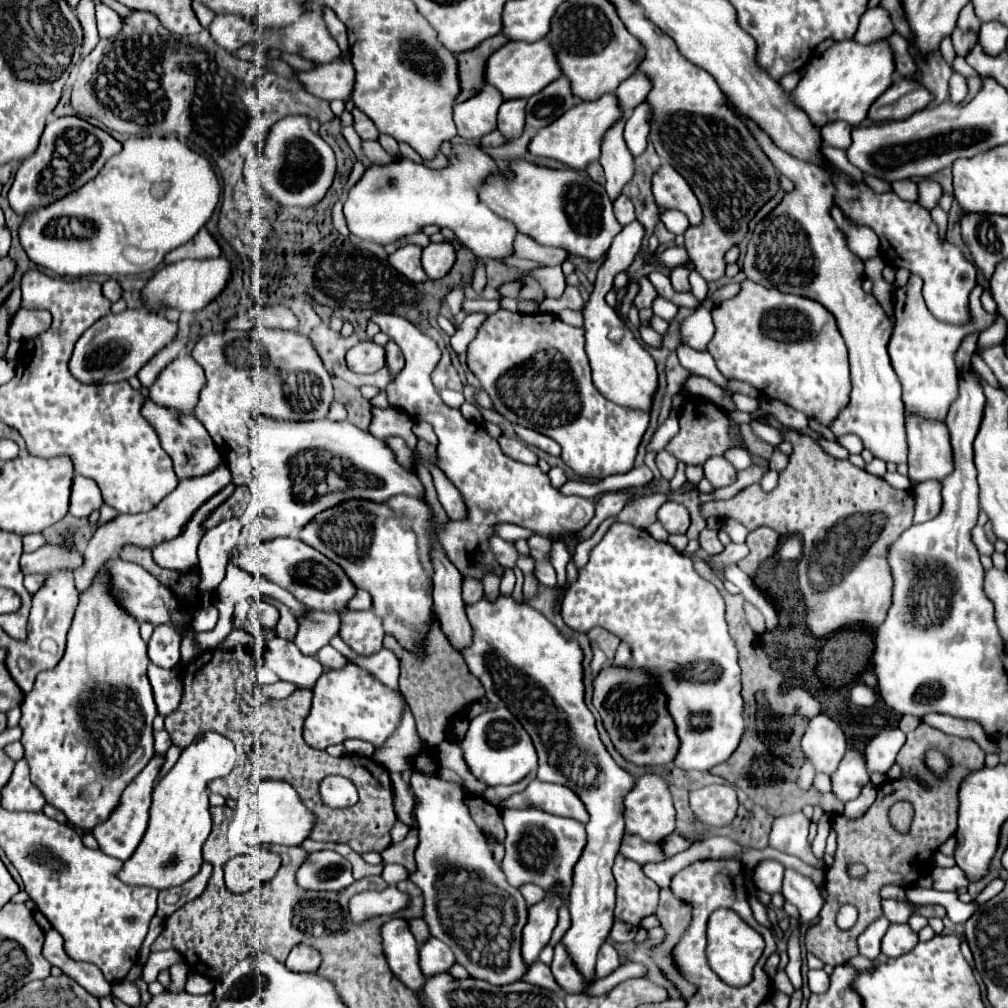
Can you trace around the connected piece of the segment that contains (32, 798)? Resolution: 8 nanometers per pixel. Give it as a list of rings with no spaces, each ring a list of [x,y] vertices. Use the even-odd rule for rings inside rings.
[[[19,760],[11,774],[11,780],[3,788],[3,804],[5,810],[27,810],[39,812],[45,806],[43,794],[29,780],[27,760]]]

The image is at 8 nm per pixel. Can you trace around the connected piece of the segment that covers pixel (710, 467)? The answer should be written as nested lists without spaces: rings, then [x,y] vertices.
[[[711,456],[711,460],[707,460],[707,464],[703,468],[705,468],[705,476],[713,484],[713,488],[729,486],[737,478],[737,470],[725,456]]]

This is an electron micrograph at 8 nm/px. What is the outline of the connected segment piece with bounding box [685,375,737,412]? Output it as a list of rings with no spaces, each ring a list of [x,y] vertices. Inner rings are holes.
[[[695,375],[691,376],[685,387],[688,392],[693,395],[700,395],[705,398],[708,397],[711,401],[717,404],[717,406],[721,406],[723,410],[727,410],[727,412],[735,412],[735,410],[737,410],[735,404],[733,404],[731,394],[727,394],[727,392],[724,392],[719,386],[715,385],[707,378]]]

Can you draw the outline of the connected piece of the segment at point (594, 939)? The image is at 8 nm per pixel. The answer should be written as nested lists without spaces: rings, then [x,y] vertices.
[[[499,596],[495,602],[483,598],[467,606],[467,616],[473,626],[473,644],[463,650],[463,658],[481,680],[487,700],[513,712],[531,736],[539,754],[537,778],[571,788],[591,816],[587,846],[573,870],[571,928],[563,938],[583,978],[591,980],[597,950],[613,926],[615,878],[611,866],[625,832],[623,796],[635,786],[635,776],[611,758],[599,738],[595,718],[585,704],[583,650],[577,640],[563,638],[541,612],[527,604],[515,604],[507,596]]]

